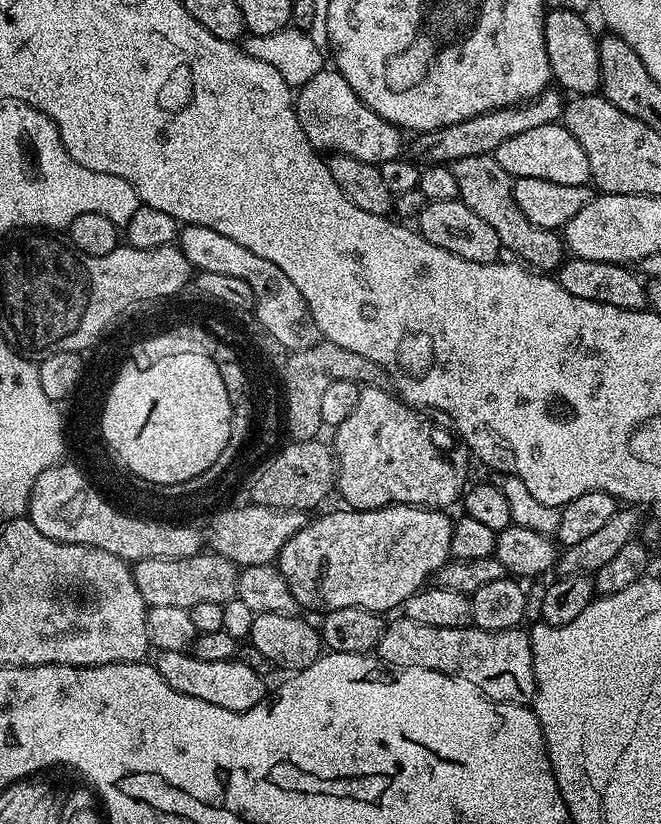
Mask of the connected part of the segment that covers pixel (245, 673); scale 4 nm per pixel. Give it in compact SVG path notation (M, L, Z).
M160 652L155 657L156 669L166 678L166 682L174 690L182 694L190 694L194 698L202 698L202 702L210 702L214 706L222 706L226 710L245 712L265 699L265 677L259 676L251 663L240 658L223 660L222 662L206 662L195 654L182 652Z

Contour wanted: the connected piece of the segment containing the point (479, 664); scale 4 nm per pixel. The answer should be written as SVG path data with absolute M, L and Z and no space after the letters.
M406 615L400 620L389 619L380 635L378 656L383 663L393 668L425 668L441 672L447 676L457 676L470 682L477 690L491 700L502 700L506 704L527 705L536 695L536 679L532 665L532 638L523 627L517 626L506 630L482 630L475 626L467 628L447 628L446 626L422 626Z

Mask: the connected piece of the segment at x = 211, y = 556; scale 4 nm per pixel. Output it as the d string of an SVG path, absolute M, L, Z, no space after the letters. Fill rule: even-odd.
M204 550L186 558L146 558L131 565L134 586L142 594L148 608L154 606L178 606L188 609L198 606L198 602L218 602L225 604L236 594L237 565L226 558L217 556L211 550Z

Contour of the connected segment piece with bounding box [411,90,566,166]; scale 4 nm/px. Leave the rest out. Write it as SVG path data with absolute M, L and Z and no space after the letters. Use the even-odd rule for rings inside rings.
M545 90L535 100L529 100L514 108L498 108L462 122L454 122L450 126L442 126L433 132L422 132L415 137L411 155L417 161L428 166L451 166L462 158L487 156L495 153L506 138L514 138L514 134L522 134L522 130L534 130L534 126L555 124L563 117L565 97L559 91Z

